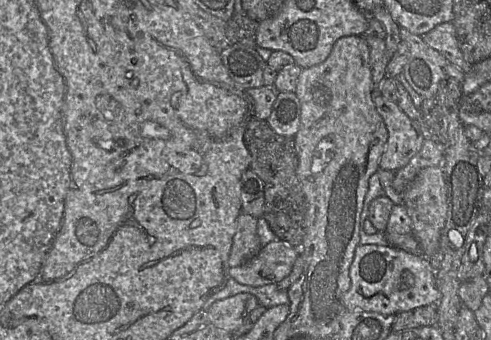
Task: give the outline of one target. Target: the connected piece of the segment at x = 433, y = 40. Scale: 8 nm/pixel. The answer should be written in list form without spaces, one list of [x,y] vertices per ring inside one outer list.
[[[452,22],[437,25],[422,36],[423,40],[434,50],[442,54],[450,63],[465,74],[473,69],[473,64],[465,60],[460,49],[456,28]]]

